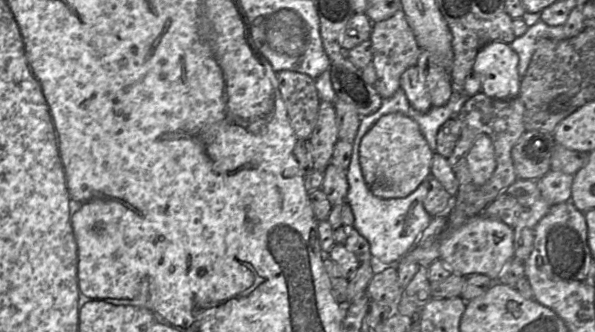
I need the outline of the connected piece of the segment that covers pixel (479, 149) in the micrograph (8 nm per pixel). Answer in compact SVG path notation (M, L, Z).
M481 133L475 138L467 154L467 165L475 185L483 185L489 180L495 169L495 157L488 135Z

